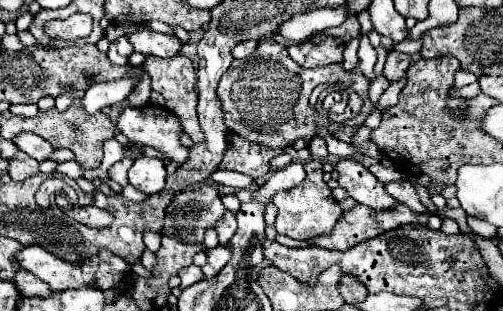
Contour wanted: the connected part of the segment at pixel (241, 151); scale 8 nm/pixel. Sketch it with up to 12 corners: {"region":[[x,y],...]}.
{"region":[[228,138],[220,170],[258,180],[270,172],[270,160],[282,153],[296,161],[311,157],[308,148],[276,149]]}

